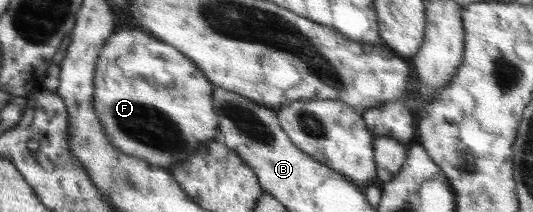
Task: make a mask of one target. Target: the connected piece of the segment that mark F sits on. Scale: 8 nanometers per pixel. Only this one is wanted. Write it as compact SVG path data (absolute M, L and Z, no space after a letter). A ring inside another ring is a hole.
M123 29L109 36L95 70L95 110L105 133L121 153L140 158L153 167L169 170L186 162L201 144L220 140L219 117L213 109L214 84L193 61L174 46L138 29ZM133 43L141 43L165 62L173 86L159 86L155 80L129 80L117 66L117 57L127 55Z

